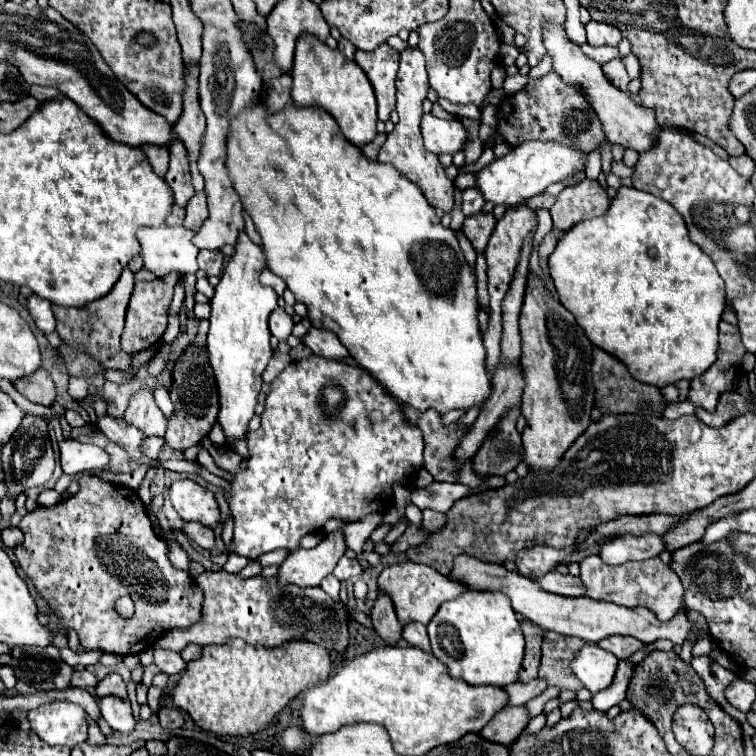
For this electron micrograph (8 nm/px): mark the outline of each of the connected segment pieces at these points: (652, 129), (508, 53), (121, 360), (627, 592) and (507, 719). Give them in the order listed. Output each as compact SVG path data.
M564 26L562 28L546 28L544 44L546 44L546 54L552 58L554 72L558 72L558 76L564 80L564 84L570 84L570 86L580 88L582 96L586 96L590 100L590 106L598 114L598 120L602 124L602 130L606 132L606 138L612 144L620 144L620 146L632 148L636 152L646 152L648 148L654 146L656 134L660 132L660 126L658 126L658 122L654 118L654 112L650 108L644 108L644 106L634 104L628 98L626 92L614 88L608 82L608 78L604 76L600 64L594 62L592 58L588 58L580 50L578 44L574 44L574 42L568 40Z
M502 43L500 47L500 61L504 66L512 65L515 63L520 52L515 46Z
M124 268L120 280L102 300L96 300L80 308L64 308L58 304L52 304L54 316L56 316L56 332L60 334L64 344L68 344L72 350L86 352L96 362L100 362L104 368L114 368L114 370L130 374L130 378L134 378L136 368L132 362L132 354L120 348L120 334L124 328L124 314L130 302L132 288L134 288L134 274L128 268Z
M586 556L580 562L580 578L586 586L588 598L614 602L614 604L622 604L628 608L646 606L662 622L670 620L672 616L678 614L680 608L684 608L682 582L660 558L648 558L642 562L626 562L620 566L608 566L600 560L600 556Z
M506 706L482 728L482 738L510 746L526 728L528 720L524 706Z

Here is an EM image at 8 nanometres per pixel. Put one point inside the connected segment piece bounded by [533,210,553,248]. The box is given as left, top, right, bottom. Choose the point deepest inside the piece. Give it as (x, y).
(545, 224)

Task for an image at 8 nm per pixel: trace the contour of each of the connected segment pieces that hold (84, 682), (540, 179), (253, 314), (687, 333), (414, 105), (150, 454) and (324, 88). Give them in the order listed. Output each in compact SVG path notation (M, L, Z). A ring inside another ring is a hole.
M82 670L82 672L74 672L70 684L76 688L88 688L88 686L96 686L98 682L96 682L94 674L90 674L88 670Z
M522 142L518 148L512 148L506 156L496 158L486 168L476 174L476 188L482 192L484 200L492 204L516 206L518 202L542 194L552 182L562 182L564 178L572 176L578 170L584 170L586 154L566 148L556 142Z
M246 232L240 234L236 254L226 264L216 294L210 300L212 316L208 330L208 360L214 368L218 384L218 424L224 430L226 442L232 446L236 440L246 440L248 422L254 416L258 394L262 388L262 372L272 358L268 316L278 306L278 296L270 286L262 286L258 276L266 264L264 252L256 246Z
M620 188L604 216L578 222L558 240L548 268L562 306L574 314L586 338L618 356L638 382L664 388L678 380L692 380L714 364L718 322L726 306L724 284L714 262L690 242L682 216L666 200Z
M408 48L400 54L400 70L398 70L398 78L396 78L396 112L400 116L400 122L396 124L394 132L388 134L384 146L380 148L378 160L380 162L390 162L394 164L402 174L408 176L410 182L414 182L422 194L426 196L428 204L434 208L442 208L446 214L452 212L454 206L454 184L452 180L446 178L442 164L438 162L438 156L428 152L422 144L422 134L420 134L420 120L422 120L422 102L426 100L426 92L428 92L430 84L428 84L428 74L426 74L426 62L424 62L424 54L418 48Z
M149 436L142 444L142 448L149 459L155 460L158 458L163 444L165 444L163 437Z
M302 34L296 44L292 66L292 100L298 106L322 106L330 112L344 136L358 148L372 142L376 136L376 98L368 76L354 60L346 60L340 50L328 48L322 40Z

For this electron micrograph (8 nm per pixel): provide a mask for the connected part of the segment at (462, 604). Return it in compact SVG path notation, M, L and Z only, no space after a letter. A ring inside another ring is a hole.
M466 590L458 598L444 602L428 624L428 636L432 642L432 654L444 662L454 678L462 678L468 684L494 684L508 686L518 680L518 670L524 658L524 636L520 622L514 616L510 600L500 592Z

